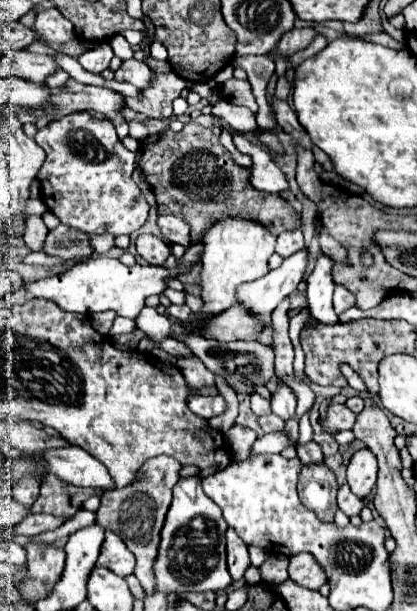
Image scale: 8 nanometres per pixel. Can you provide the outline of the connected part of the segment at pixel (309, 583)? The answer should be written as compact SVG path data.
M304 553L290 557L288 575L294 583L306 589L314 589L314 591L318 591L326 583L326 573L322 573L322 567L316 565L314 557L304 555Z

